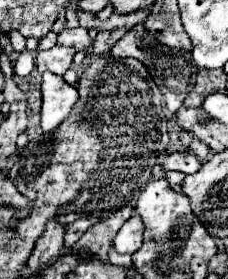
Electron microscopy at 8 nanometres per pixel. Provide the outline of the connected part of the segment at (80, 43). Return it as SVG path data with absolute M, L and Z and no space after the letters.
M74 27L74 29L64 29L58 33L58 43L76 47L76 49L88 49L92 45L92 39L88 37L88 31L84 27Z

